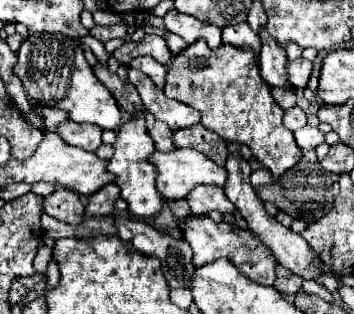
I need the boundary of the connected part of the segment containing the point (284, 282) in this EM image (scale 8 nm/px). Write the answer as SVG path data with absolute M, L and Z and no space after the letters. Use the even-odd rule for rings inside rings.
M277 265L275 273L277 273L277 279L275 279L273 285L275 285L275 289L279 293L283 293L283 295L297 295L301 291L301 283L303 283L301 277L293 277L293 273L289 273L281 265Z

